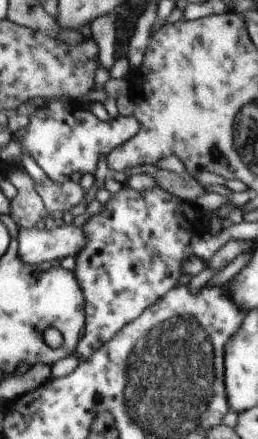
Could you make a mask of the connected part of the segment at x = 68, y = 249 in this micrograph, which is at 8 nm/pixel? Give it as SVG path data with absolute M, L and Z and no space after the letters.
M59 223L59 227L53 229L27 228L21 229L18 237L20 243L20 256L28 263L40 265L43 262L57 261L65 257L76 257L87 245L87 236L82 227Z

